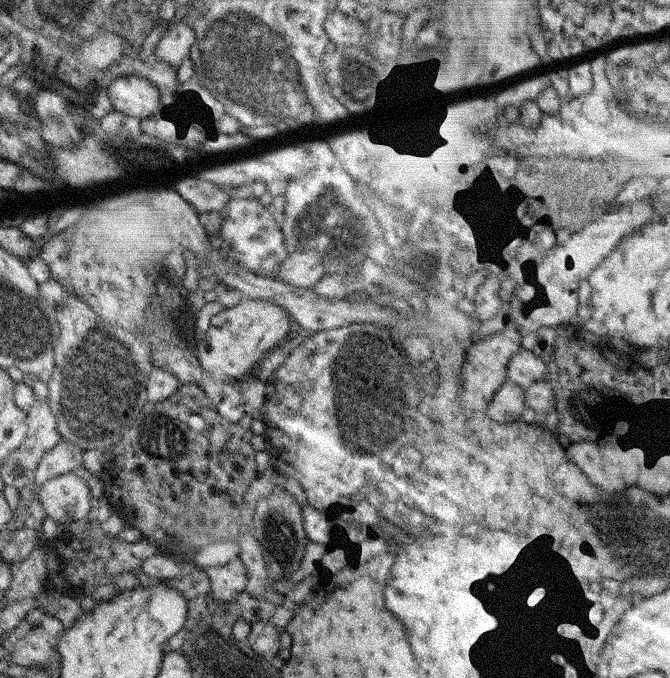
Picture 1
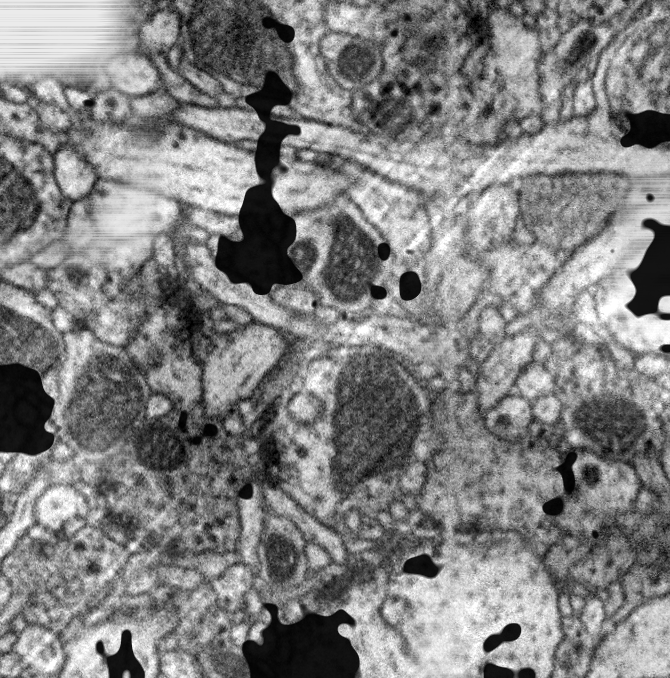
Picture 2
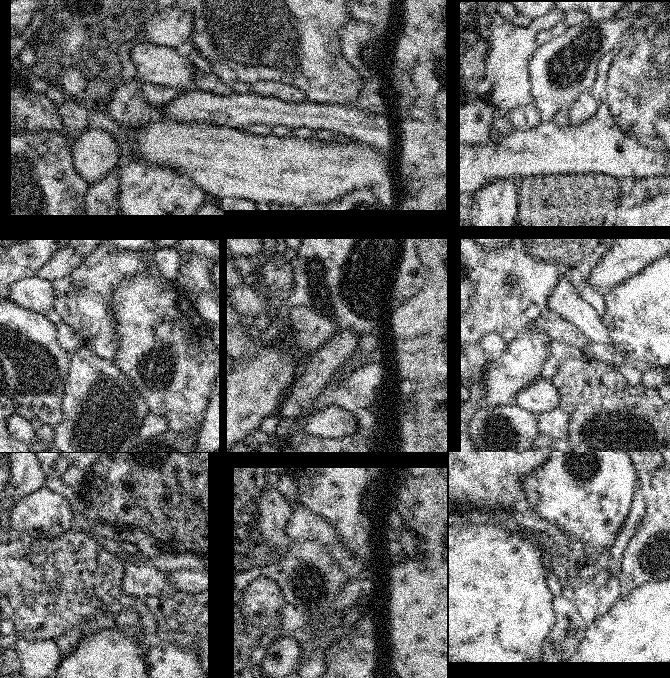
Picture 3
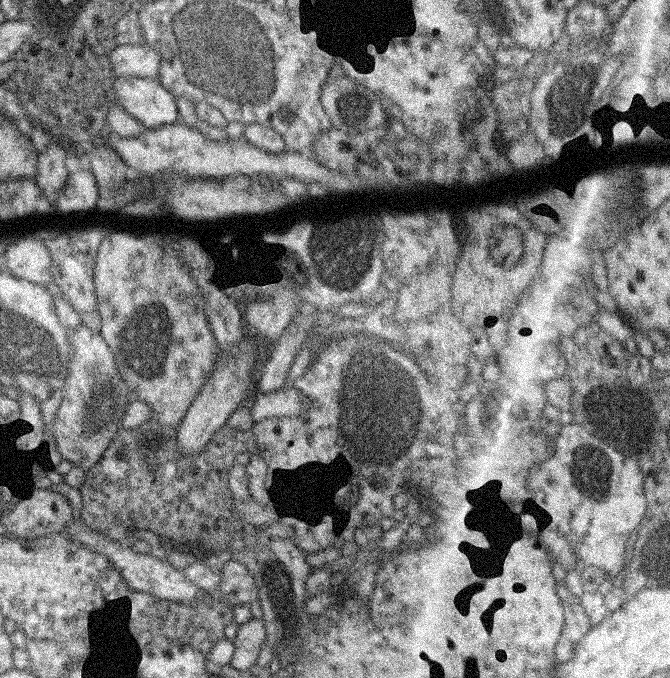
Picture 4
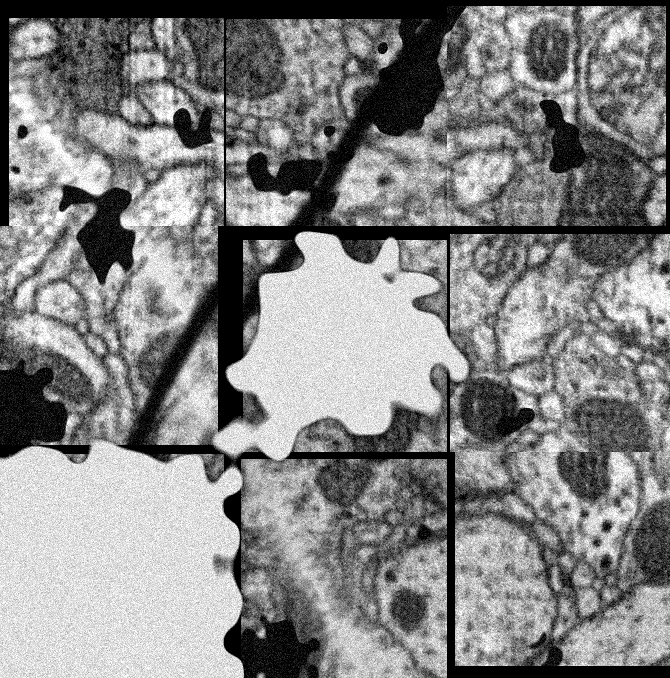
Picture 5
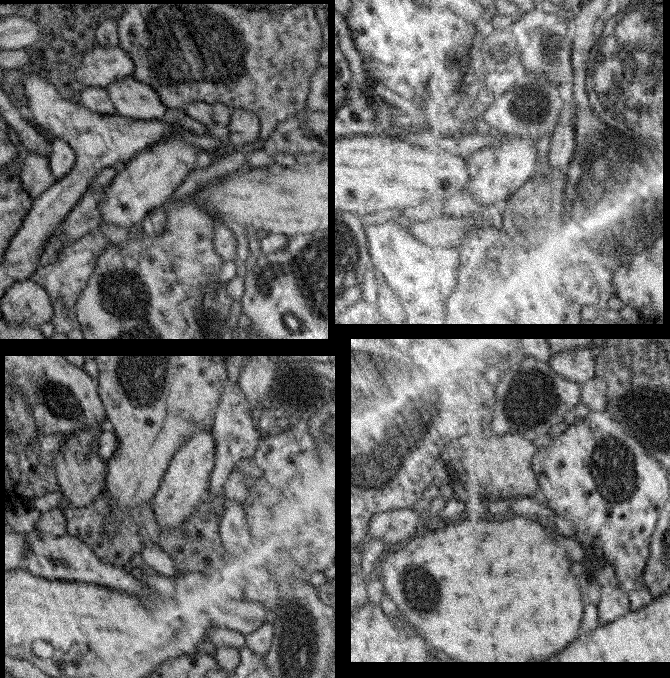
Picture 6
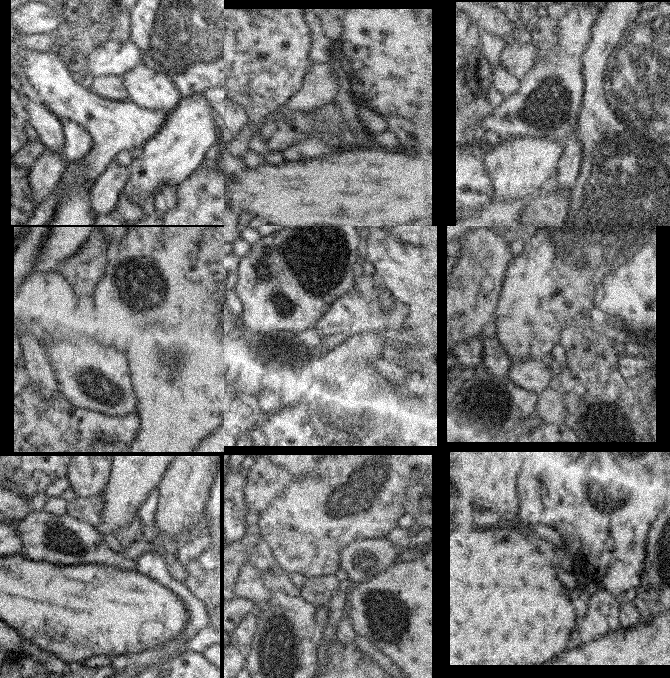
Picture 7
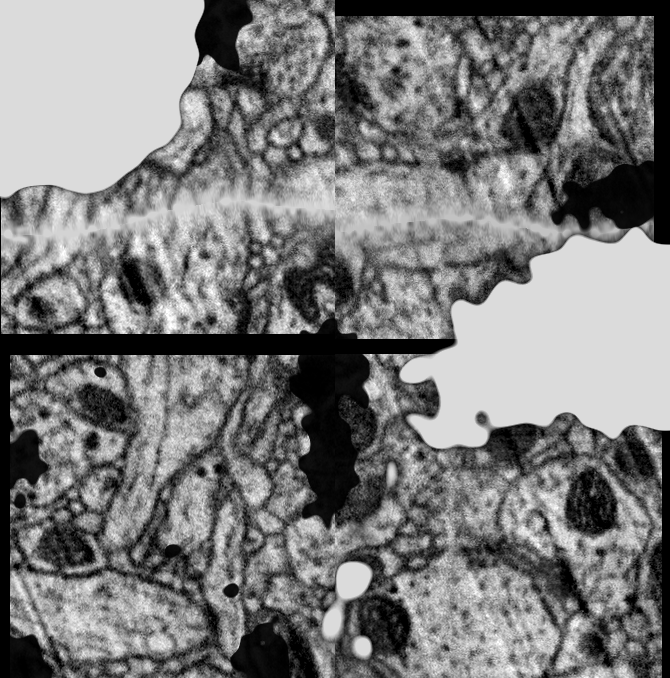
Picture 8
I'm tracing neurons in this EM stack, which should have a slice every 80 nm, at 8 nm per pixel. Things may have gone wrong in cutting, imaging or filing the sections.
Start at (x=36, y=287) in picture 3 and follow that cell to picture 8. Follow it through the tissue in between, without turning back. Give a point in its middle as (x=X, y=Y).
(x=50, y=304)

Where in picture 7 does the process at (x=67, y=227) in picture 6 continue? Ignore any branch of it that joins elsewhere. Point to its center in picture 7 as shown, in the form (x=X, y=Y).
(x=105, y=189)

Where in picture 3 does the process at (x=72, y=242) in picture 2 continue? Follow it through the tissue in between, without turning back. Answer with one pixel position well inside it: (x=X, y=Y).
(x=101, y=200)

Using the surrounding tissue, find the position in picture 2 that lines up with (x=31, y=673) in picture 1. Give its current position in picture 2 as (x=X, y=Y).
(x=32, y=677)

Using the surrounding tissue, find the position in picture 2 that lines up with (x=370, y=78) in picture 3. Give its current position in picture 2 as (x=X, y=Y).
(x=348, y=94)

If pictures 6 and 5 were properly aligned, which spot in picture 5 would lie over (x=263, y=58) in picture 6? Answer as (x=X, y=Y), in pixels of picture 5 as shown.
(x=290, y=68)

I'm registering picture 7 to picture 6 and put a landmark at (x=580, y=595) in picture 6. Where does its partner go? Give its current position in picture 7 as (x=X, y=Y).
(x=570, y=608)

